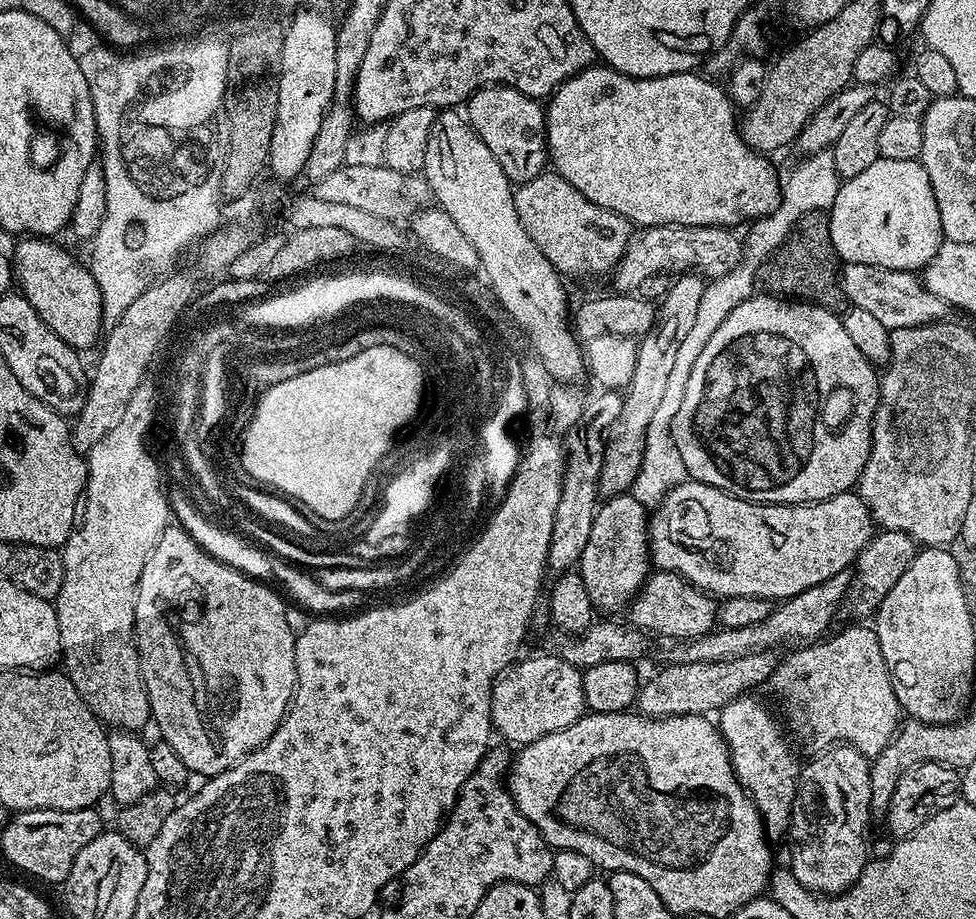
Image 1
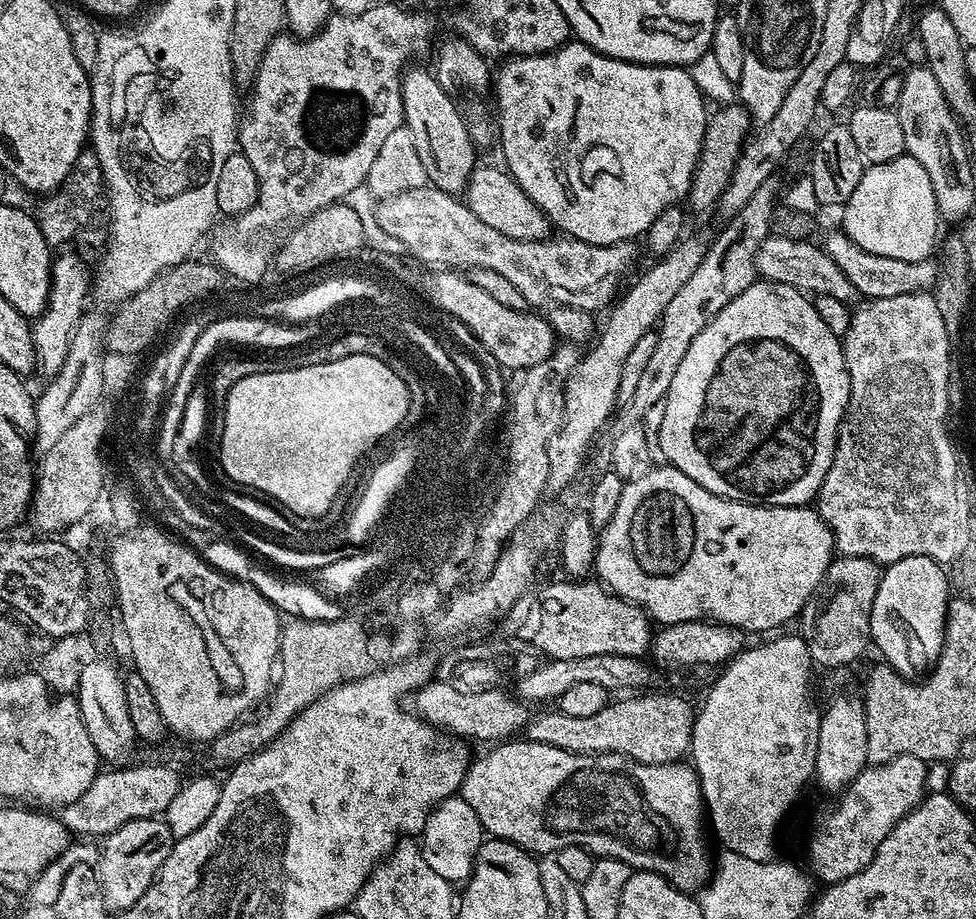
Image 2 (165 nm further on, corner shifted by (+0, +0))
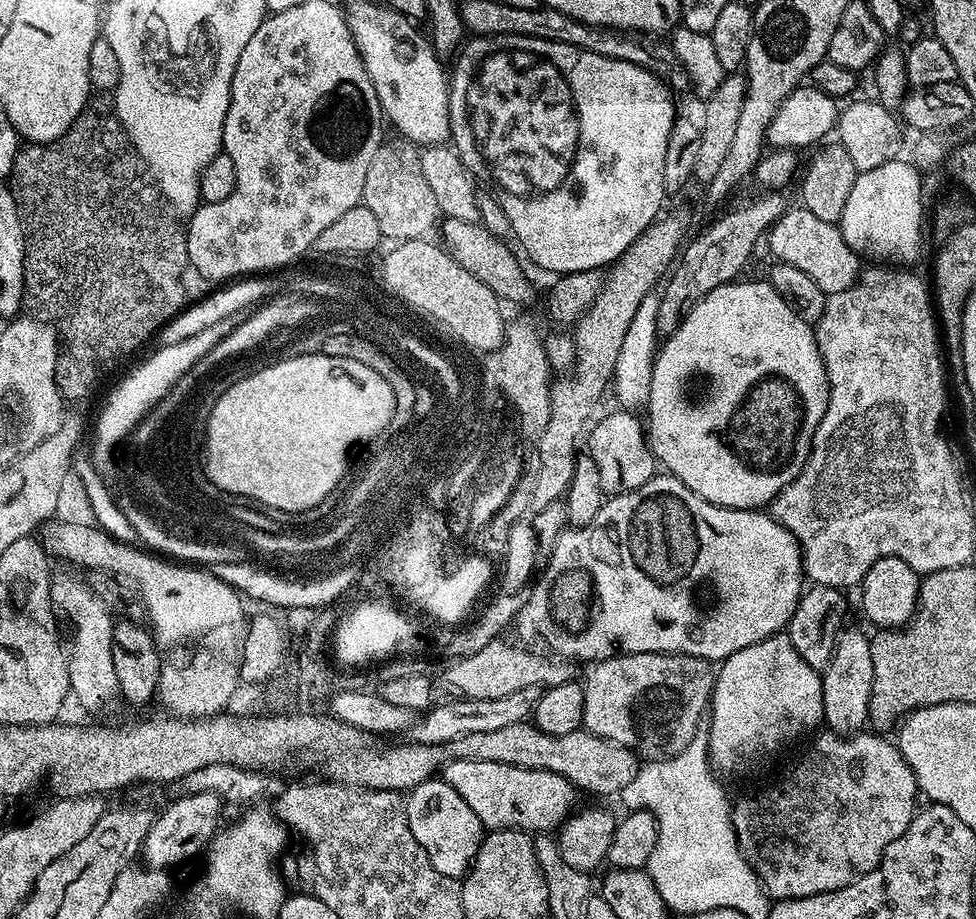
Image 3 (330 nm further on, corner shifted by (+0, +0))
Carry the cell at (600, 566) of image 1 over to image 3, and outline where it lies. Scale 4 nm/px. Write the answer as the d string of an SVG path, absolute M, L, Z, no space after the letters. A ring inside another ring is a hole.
M615 411L609 416L602 417L603 415L601 415L591 425L586 436L586 444L588 440L587 455L592 456L594 462L597 463L601 490L609 497L629 492L650 482L650 478L657 475L658 472L658 461L652 452L652 445L648 443L646 428L641 417L634 412Z

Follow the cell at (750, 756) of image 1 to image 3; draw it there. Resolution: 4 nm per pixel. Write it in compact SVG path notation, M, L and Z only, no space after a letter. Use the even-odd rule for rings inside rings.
M784 634L746 646L746 650L729 656L716 672L710 719L706 724L713 769L720 774L736 772L786 747L807 728L821 727L823 685L821 673L802 662L798 650L794 650Z

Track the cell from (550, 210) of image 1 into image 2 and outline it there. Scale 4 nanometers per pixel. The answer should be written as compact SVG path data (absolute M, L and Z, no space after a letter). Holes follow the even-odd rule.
M477 166L472 171L472 177L468 179L466 189L466 203L468 209L486 226L498 230L498 234L506 234L506 238L518 238L519 240L546 240L550 236L550 225L546 214L518 186L518 182L503 167L484 168Z

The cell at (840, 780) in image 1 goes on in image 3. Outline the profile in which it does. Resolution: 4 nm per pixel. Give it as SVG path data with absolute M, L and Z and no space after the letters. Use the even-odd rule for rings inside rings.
M845 627L836 640L836 649L831 662L823 669L822 702L824 703L823 723L837 734L856 734L863 724L869 723L868 707L870 690L874 682L874 662L870 658L869 637L863 636L856 628Z

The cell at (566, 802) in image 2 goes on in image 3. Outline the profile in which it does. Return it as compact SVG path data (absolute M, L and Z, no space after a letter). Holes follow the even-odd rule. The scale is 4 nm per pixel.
M451 760L443 767L442 778L462 794L466 806L478 814L488 830L519 828L529 834L548 834L559 829L577 807L576 785L546 770L530 770L502 762Z

